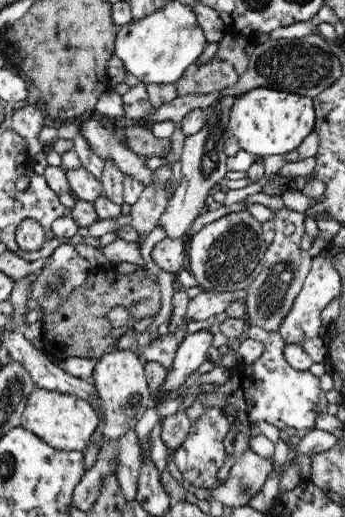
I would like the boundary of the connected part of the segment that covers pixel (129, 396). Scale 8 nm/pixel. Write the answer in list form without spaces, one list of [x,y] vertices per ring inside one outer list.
[[[115,349],[111,353],[97,357],[90,381],[96,387],[104,408],[106,424],[103,435],[110,439],[120,438],[133,430],[137,421],[143,417],[143,413],[155,404],[147,390],[148,380],[144,373],[144,361],[132,350]]]

